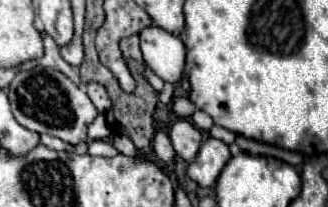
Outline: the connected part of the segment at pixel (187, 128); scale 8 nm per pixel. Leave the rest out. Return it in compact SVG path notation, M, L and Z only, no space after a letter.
M177 120L171 126L169 138L171 138L171 144L173 144L177 156L181 156L187 162L191 162L195 158L195 154L199 152L201 132L189 120Z

